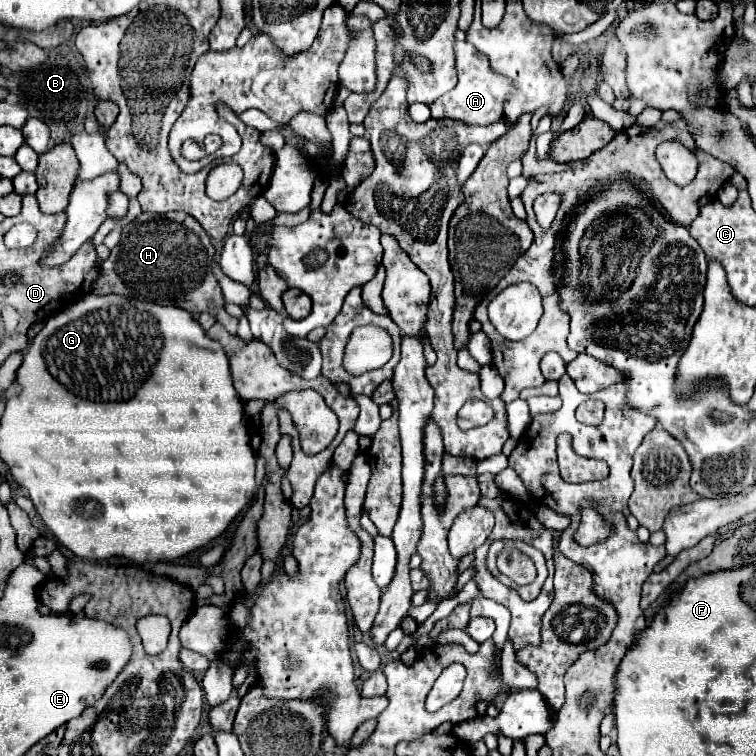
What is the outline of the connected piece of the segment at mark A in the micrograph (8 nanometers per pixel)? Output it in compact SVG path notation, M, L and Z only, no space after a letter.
M455 42L455 62L457 62L455 66L457 66L459 82L451 92L437 98L429 106L431 116L437 120L451 118L451 120L459 120L465 124L481 124L481 126L487 126L499 120L503 116L503 98L511 90L509 80L495 74L489 68L489 60L483 54L479 54L469 42Z

